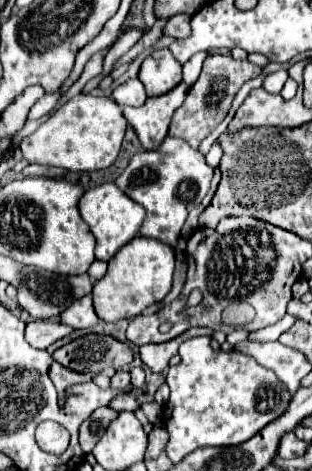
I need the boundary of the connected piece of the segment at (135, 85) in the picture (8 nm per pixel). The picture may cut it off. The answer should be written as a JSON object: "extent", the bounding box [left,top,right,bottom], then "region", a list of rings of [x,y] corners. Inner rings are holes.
{"extent":[111,78,147,106],"region":[[[137,78],[119,84],[111,96],[119,106],[141,106],[147,100],[145,88]]]}

